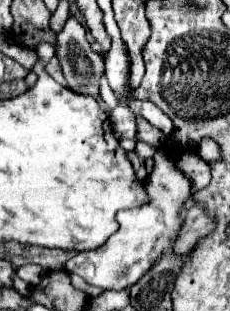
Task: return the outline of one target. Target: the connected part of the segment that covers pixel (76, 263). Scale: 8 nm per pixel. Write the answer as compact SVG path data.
M159 149L155 153L155 169L153 173L145 179L147 183L147 193L149 193L149 203L143 207L135 209L125 209L117 213L119 221L119 231L107 239L105 245L101 245L95 251L87 253L77 253L73 259L65 263L65 271L77 273L83 277L89 285L95 285L103 291L119 291L135 285L139 277L143 277L155 261L173 247L175 237L181 229L183 213L185 213L185 201L189 199L191 191L191 181L175 167L175 161L169 157L165 149Z

